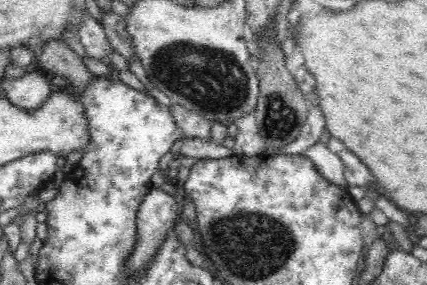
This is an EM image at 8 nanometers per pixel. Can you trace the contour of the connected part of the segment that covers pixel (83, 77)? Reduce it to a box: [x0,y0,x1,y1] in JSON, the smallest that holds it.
[34,38,96,93]

